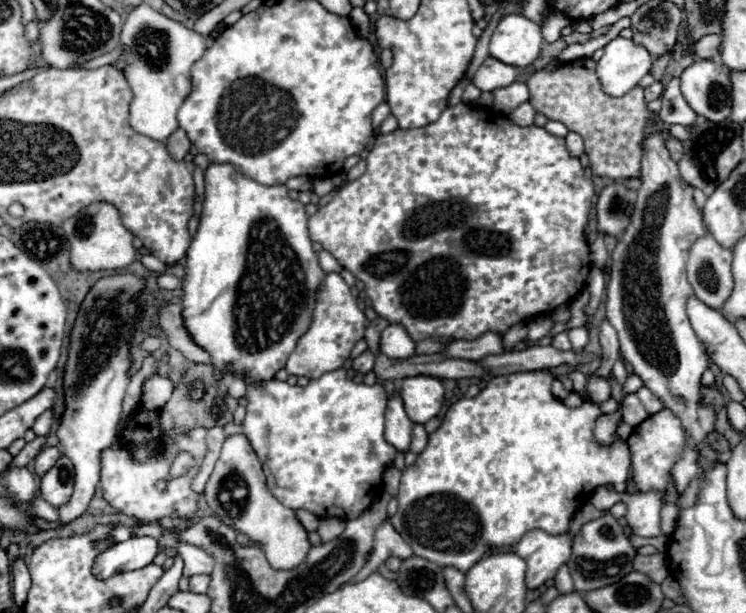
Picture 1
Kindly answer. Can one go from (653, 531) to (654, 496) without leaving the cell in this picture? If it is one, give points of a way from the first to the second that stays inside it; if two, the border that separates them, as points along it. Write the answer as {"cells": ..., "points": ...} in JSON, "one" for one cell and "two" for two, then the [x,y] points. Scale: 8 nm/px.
{"cells":"one","points":[[650,514]]}

